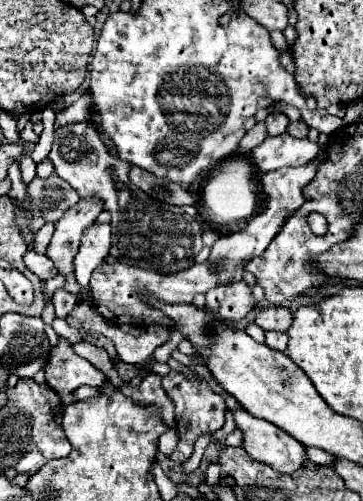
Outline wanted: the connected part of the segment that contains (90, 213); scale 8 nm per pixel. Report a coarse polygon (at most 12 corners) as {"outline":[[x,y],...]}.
{"outline":[[81,199],[55,225],[47,257],[65,277],[65,291],[81,301],[75,253],[103,205]]}

